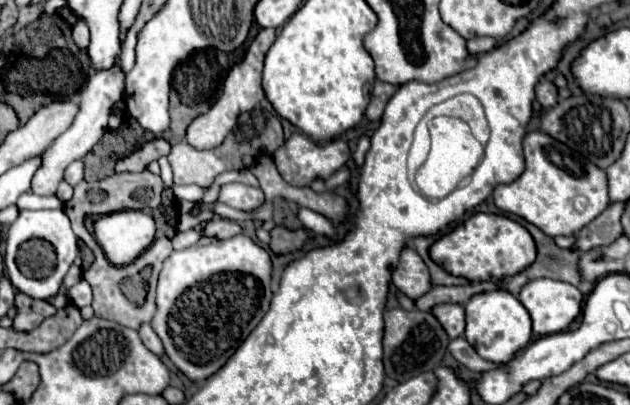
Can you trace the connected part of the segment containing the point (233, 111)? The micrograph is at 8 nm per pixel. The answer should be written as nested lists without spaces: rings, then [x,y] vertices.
[[[263,28],[257,38],[251,42],[245,58],[235,64],[229,74],[227,74],[227,80],[225,80],[225,86],[223,86],[223,94],[219,96],[219,100],[213,104],[213,108],[203,114],[203,116],[197,116],[191,126],[187,128],[187,136],[185,140],[199,148],[199,150],[205,150],[205,148],[217,148],[223,138],[229,134],[229,130],[235,126],[237,118],[241,112],[249,112],[253,110],[263,98],[265,98],[265,92],[261,88],[261,72],[263,72],[263,60],[265,60],[265,54],[267,50],[271,48],[271,44],[275,42],[275,36],[277,36],[277,30],[275,28]]]

